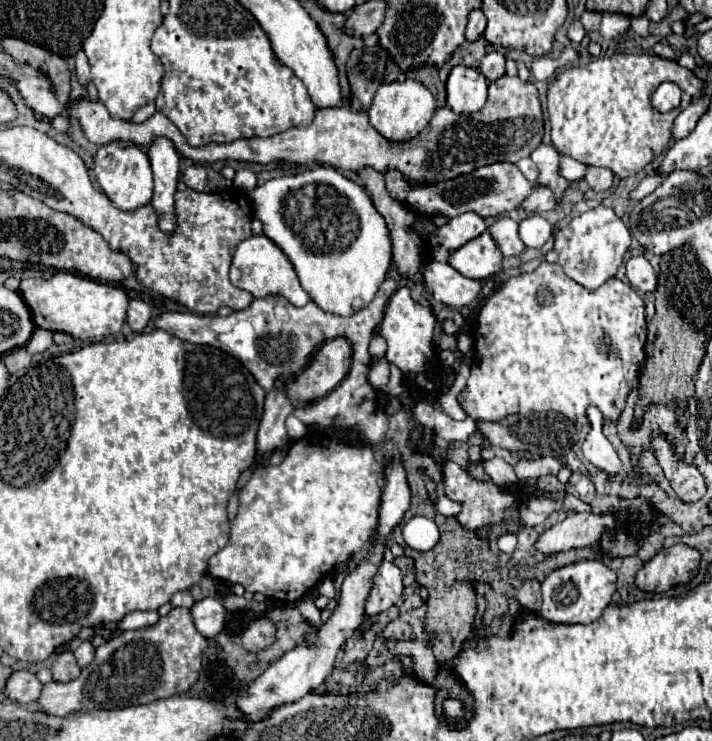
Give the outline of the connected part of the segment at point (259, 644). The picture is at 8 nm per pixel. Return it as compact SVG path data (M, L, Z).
M260 617L260 619L256 619L256 621L244 631L244 635L242 635L242 645L244 645L248 651L256 653L256 651L268 647L268 645L274 641L274 635L276 635L274 623L272 623L270 619L262 619L262 617Z

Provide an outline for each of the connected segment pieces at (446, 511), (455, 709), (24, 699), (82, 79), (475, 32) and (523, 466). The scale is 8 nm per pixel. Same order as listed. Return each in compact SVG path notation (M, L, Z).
M442 495L442 497L436 499L436 509L444 517L456 517L460 513L460 503L456 503L456 501L448 499L446 495Z
M446 699L444 701L444 717L448 721L458 721L462 719L462 703L456 699Z
M14 671L4 687L8 699L16 703L32 703L38 701L42 691L42 683L36 679L32 671Z
M84 51L76 53L76 79L80 85L86 85L90 81L90 67Z
M472 9L468 15L468 27L466 27L466 39L476 41L486 29L486 17L480 9Z
M554 457L518 459L514 463L514 473L518 479L540 479L542 475L556 475L560 469L562 469L562 463Z

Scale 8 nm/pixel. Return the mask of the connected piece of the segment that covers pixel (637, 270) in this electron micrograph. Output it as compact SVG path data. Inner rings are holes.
M630 257L626 261L626 277L630 285L642 293L656 289L656 271L646 257Z

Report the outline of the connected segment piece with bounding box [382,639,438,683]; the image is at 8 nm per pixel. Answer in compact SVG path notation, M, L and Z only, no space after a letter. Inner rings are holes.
M382 639L382 643L392 655L412 657L414 671L424 683L432 683L436 679L438 661L434 659L430 645L424 645L422 641L388 641L388 639Z

